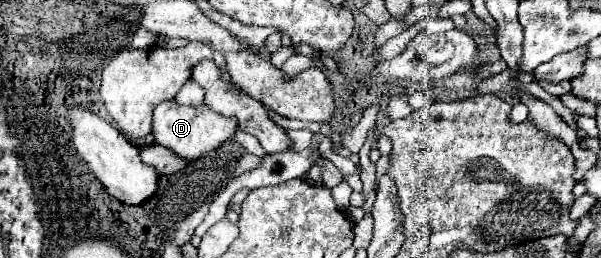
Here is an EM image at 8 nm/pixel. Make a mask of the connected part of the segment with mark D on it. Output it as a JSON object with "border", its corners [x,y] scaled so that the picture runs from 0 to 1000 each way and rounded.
{"border":[[[271,391],[255,430],[255,531],[258,554],[285,578],[295,609],[304,609],[311,624],[334,616],[348,585],[361,578],[374,539],[381,539],[391,508],[394,477],[381,453],[371,453],[364,438],[354,438],[344,407],[331,415],[304,415],[291,391]]]}

